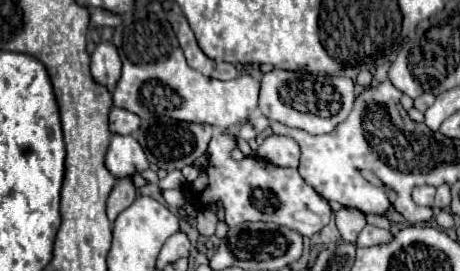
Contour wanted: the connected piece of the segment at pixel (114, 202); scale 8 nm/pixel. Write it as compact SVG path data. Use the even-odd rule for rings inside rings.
M117 178L117 184L111 190L109 200L107 200L107 218L113 222L127 206L131 206L135 202L135 198L137 198L137 190L131 184L131 180L129 178Z

